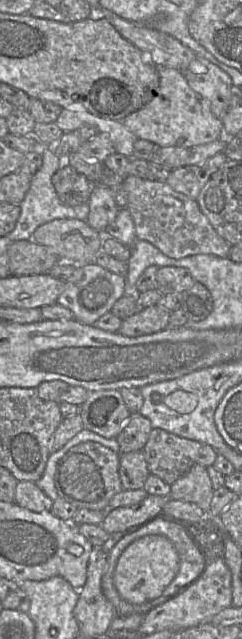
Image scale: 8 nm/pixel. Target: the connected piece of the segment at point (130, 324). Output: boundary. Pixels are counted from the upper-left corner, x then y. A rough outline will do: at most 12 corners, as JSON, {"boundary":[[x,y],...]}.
{"boundary":[[157,305],[122,320],[119,333],[138,337],[170,327],[170,312]]}

